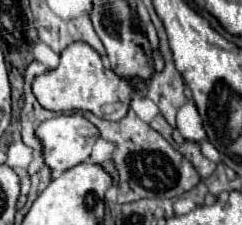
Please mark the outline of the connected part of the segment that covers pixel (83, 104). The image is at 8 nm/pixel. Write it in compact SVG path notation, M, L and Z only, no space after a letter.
M72 43L60 53L60 65L48 73L34 77L32 91L38 103L56 113L64 111L90 111L96 117L118 121L126 115L130 107L130 97L134 93L132 85L120 79L114 71L102 65L100 55L88 43Z

